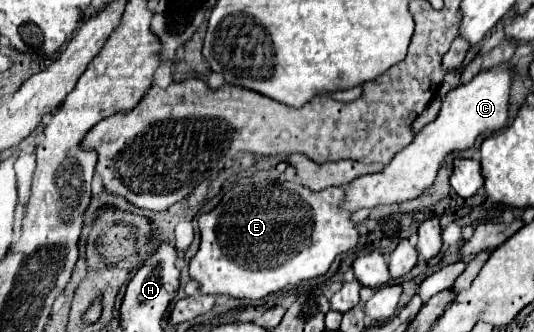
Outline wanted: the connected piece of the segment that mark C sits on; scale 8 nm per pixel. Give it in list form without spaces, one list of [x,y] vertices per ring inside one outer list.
[[[506,65],[494,67],[490,71],[484,71],[476,75],[470,83],[460,85],[452,89],[442,103],[442,111],[436,121],[424,125],[416,139],[404,147],[400,153],[392,157],[392,161],[378,173],[364,175],[360,179],[354,179],[344,189],[346,199],[340,205],[344,211],[358,211],[364,207],[378,207],[378,205],[390,205],[390,203],[404,203],[408,199],[418,197],[424,189],[428,189],[438,173],[440,163],[444,157],[452,151],[464,151],[474,145],[478,135],[490,135],[498,129],[502,129],[508,121],[508,95],[510,95],[510,83],[512,83],[514,71],[510,71]]]

